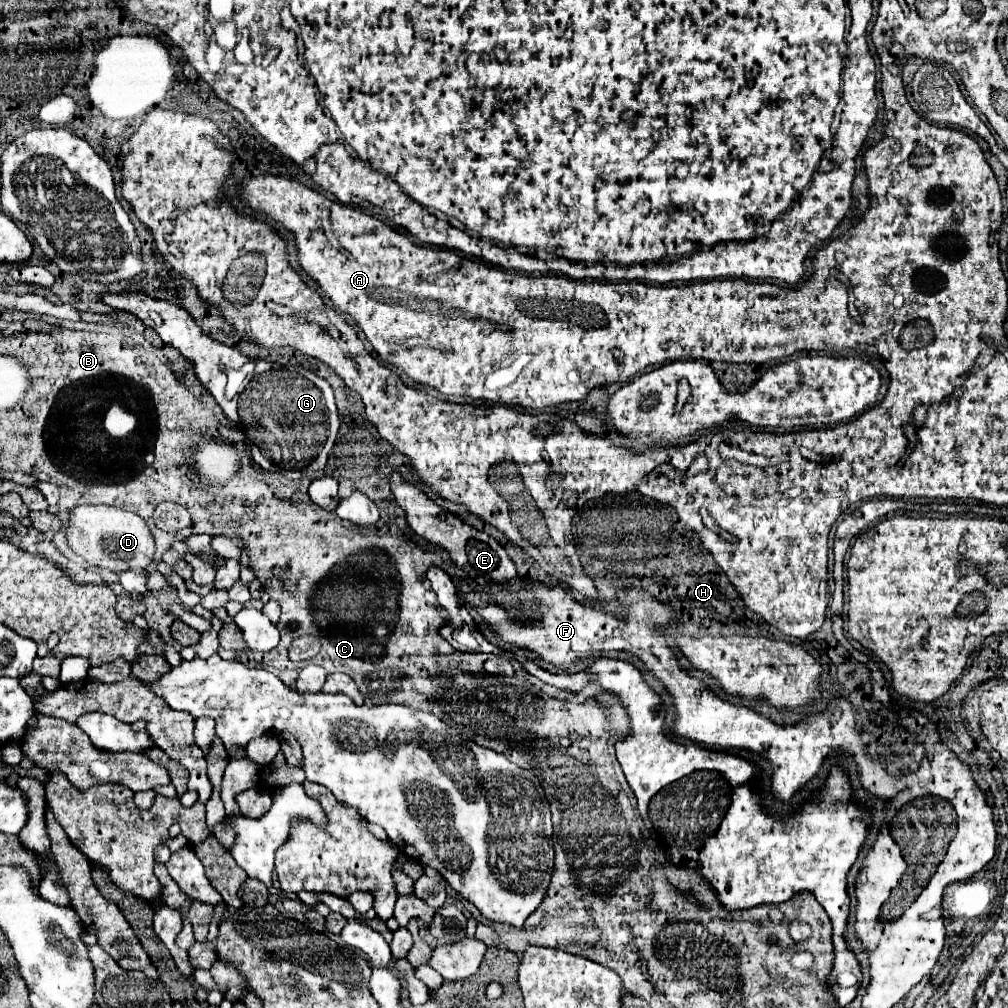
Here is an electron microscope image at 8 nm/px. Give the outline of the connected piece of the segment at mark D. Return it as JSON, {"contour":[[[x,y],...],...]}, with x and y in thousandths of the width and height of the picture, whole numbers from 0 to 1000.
{"contour":[[[75,502],[67,514],[65,536],[69,546],[75,552],[81,552],[89,562],[107,563],[111,567],[143,565],[153,556],[153,534],[145,518],[131,508],[113,502]]]}

